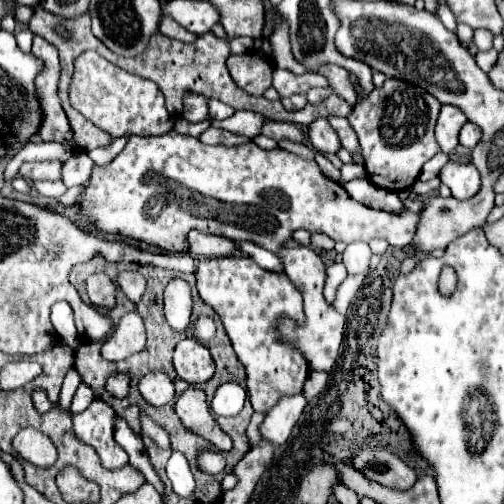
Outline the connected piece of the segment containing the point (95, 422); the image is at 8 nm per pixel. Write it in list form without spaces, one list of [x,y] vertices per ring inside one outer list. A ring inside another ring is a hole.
[[[94,398],[84,412],[74,414],[74,430],[78,432],[80,440],[98,452],[106,470],[118,470],[128,464],[126,450],[114,440],[116,412],[104,400]]]

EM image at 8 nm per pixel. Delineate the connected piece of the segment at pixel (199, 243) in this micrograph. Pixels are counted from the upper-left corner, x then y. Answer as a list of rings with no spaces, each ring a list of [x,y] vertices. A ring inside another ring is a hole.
[[[192,230],[188,234],[190,252],[198,258],[216,258],[216,256],[232,256],[240,252],[240,248],[226,238],[218,238],[212,234],[202,234],[198,230]]]

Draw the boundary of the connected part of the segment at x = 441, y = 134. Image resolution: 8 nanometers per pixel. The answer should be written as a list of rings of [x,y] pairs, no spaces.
[[[442,104],[440,116],[436,122],[436,140],[442,148],[442,152],[452,152],[458,146],[458,134],[466,122],[468,122],[468,118],[460,108]]]

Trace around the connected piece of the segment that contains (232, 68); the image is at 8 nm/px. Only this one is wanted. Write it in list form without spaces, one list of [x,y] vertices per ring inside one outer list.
[[[254,50],[244,54],[230,54],[226,60],[228,72],[232,80],[246,92],[258,96],[264,94],[272,84],[272,70],[274,62],[266,56],[260,56]]]

